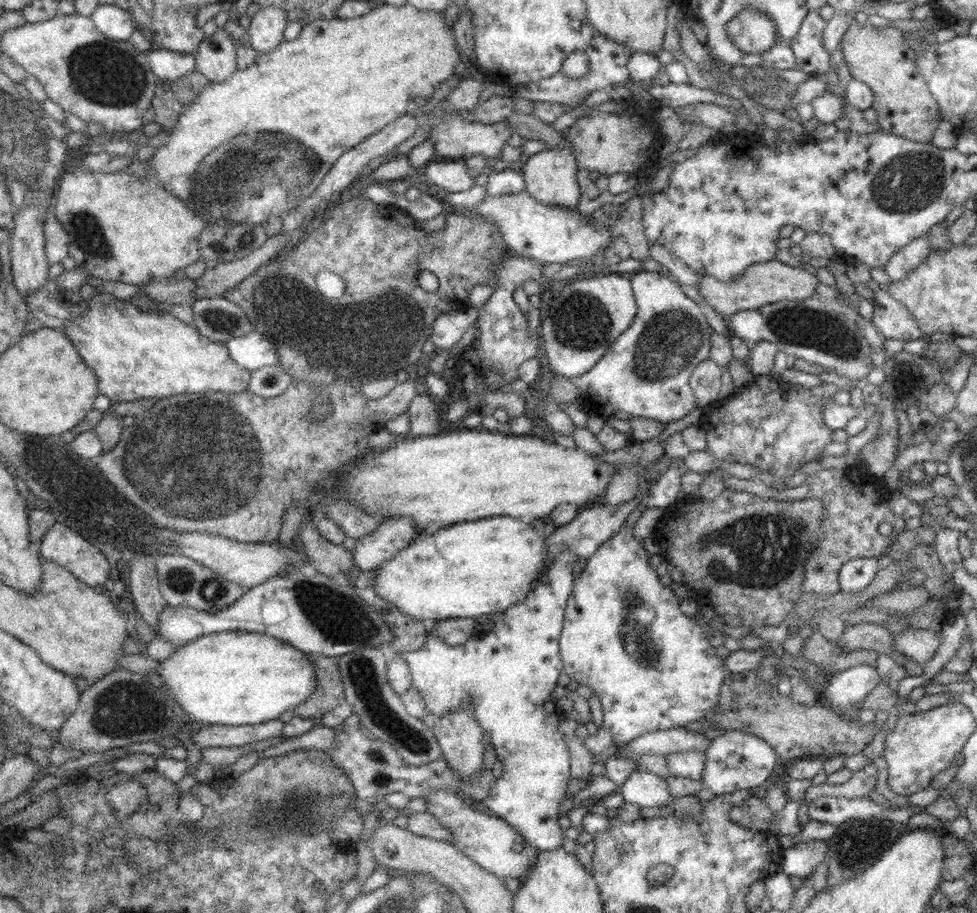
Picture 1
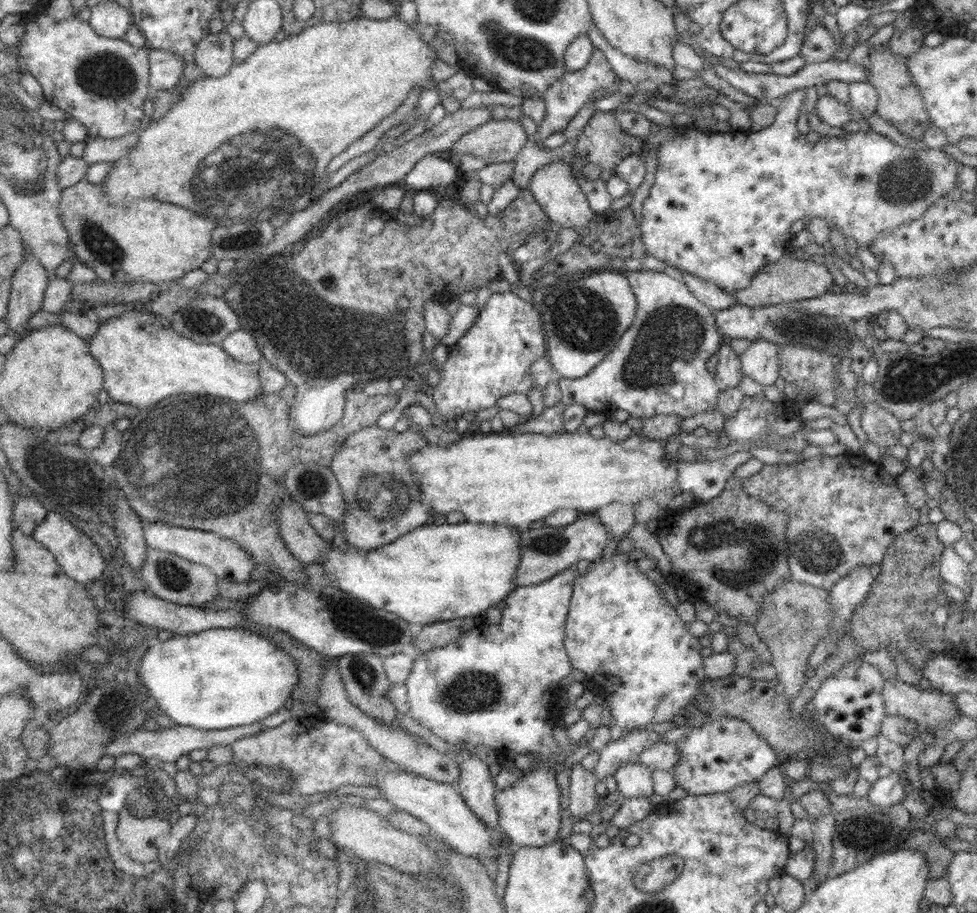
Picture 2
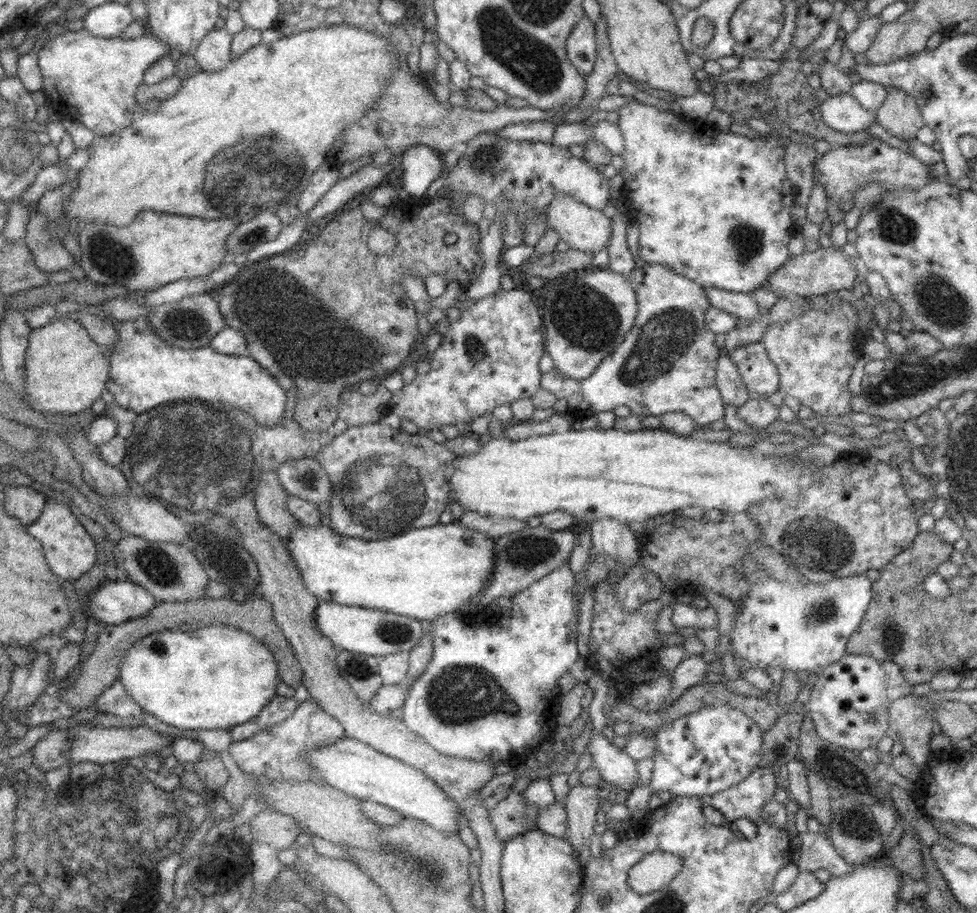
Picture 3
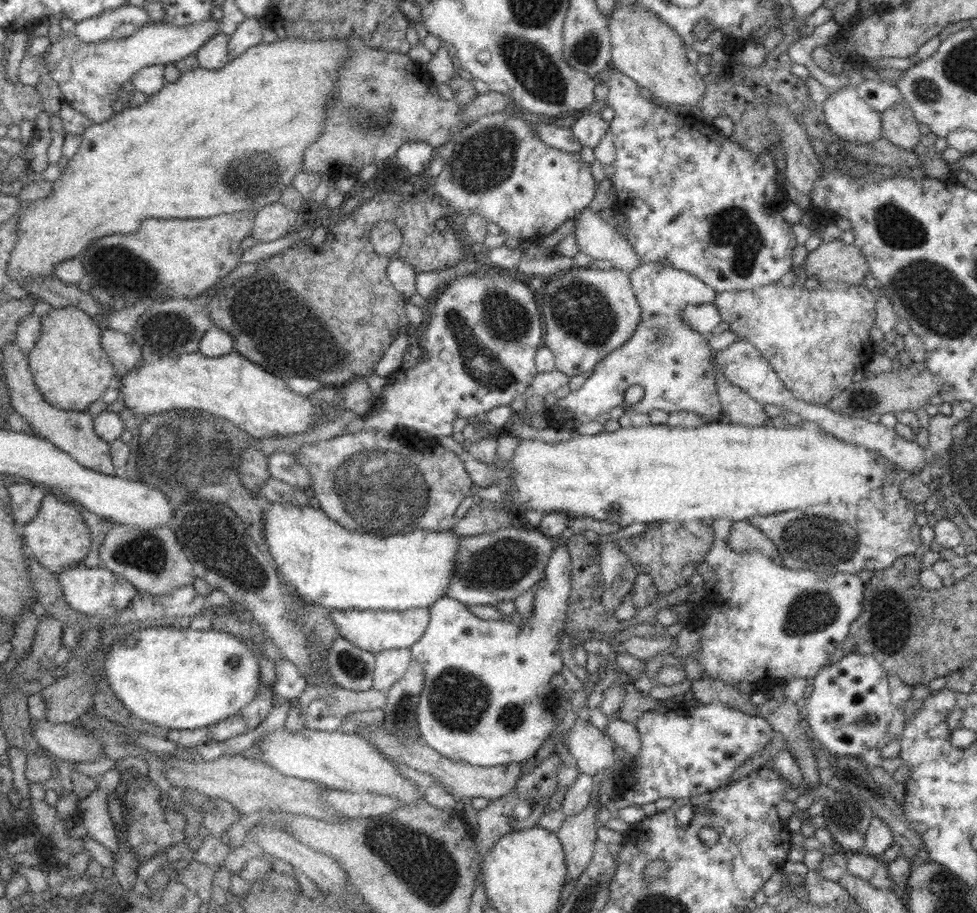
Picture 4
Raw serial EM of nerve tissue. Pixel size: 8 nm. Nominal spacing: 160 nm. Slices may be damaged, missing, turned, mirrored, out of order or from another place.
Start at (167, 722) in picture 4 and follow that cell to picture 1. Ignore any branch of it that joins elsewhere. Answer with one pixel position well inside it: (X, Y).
(230, 679)

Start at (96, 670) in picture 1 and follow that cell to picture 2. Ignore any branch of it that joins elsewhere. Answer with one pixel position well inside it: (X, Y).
(47, 614)

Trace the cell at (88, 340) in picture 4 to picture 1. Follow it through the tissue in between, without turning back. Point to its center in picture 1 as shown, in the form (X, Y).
(42, 387)

